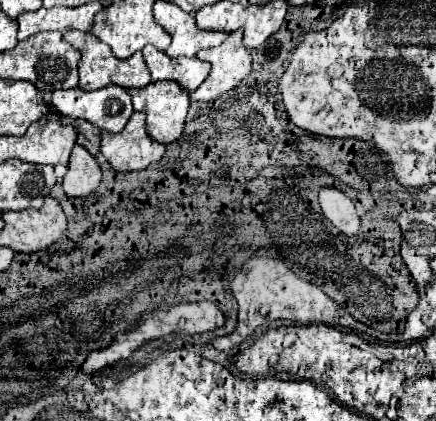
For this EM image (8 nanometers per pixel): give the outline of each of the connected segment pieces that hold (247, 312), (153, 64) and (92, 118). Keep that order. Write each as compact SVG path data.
M250 257L240 271L236 273L234 281L230 283L230 289L238 301L240 313L238 313L238 325L236 331L228 337L216 337L212 345L218 351L230 351L232 347L238 347L246 337L254 333L256 327L260 327L266 321L272 319L290 319L294 323L326 323L340 329L352 329L352 331L368 331L368 327L360 321L356 321L350 313L346 313L342 307L338 307L320 287L314 287L312 283L306 283L304 279L296 277L282 261L272 257Z
M146 45L142 49L142 53L144 53L144 61L150 69L152 81L172 79L172 81L178 81L182 87L194 91L210 73L210 63L200 61L198 57L172 59L164 51L158 51L152 45Z
M106 85L102 89L96 91L84 91L80 87L74 89L62 89L62 91L54 91L52 93L52 105L58 113L74 117L74 119L86 119L92 125L96 125L102 131L110 131L110 133L118 133L124 129L124 123L130 119L130 115L134 113L132 103L130 103L130 95L126 89L118 87L118 85Z

